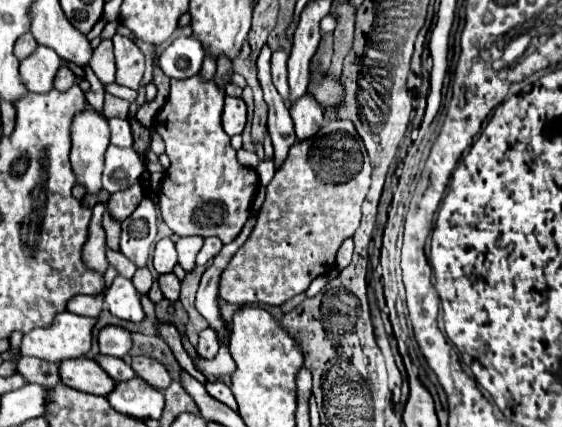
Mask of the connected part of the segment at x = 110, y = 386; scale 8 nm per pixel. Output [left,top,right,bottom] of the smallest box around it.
[60,356,116,396]

